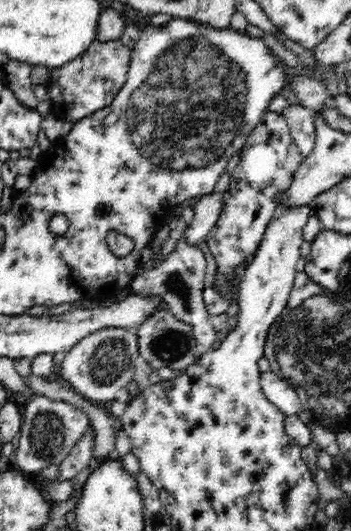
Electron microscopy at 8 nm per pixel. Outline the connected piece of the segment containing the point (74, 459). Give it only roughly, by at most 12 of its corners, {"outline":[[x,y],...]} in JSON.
{"outline":[[94,429],[82,434],[57,464],[60,481],[93,466]]}

